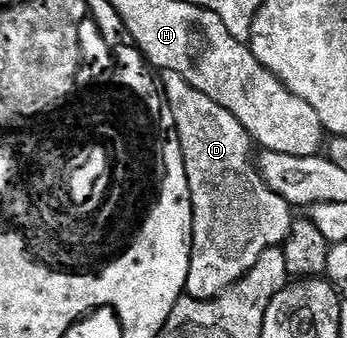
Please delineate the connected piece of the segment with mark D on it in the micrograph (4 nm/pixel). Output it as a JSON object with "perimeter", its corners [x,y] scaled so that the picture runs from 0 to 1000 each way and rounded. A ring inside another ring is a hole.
{"perimeter":[[[464,213],[458,257],[476,287],[476,317],[499,340],[539,538],[550,550],[556,737],[533,873],[605,888],[709,817],[723,787],[746,775],[758,740],[818,725],[850,627],[755,527],[735,482],[735,429],[677,337],[562,266],[527,219]]]}

